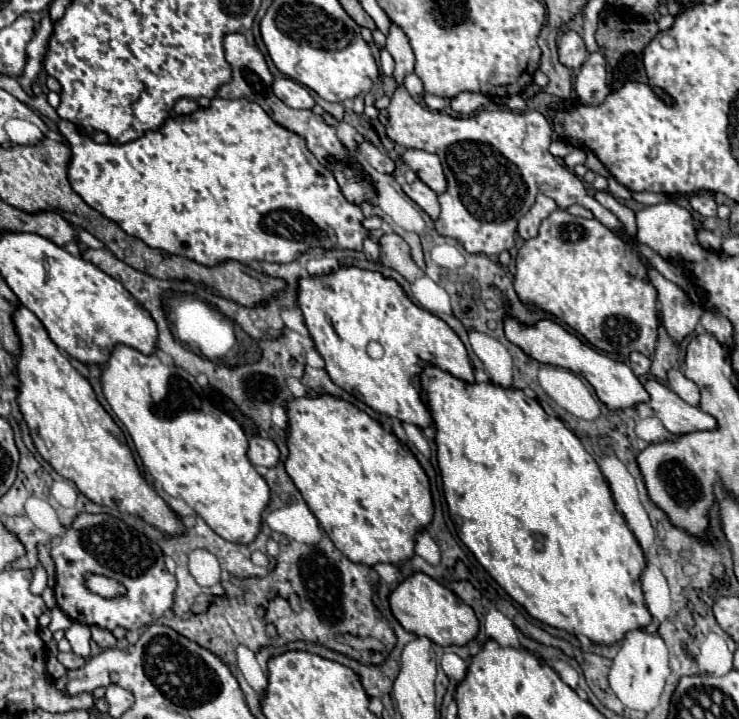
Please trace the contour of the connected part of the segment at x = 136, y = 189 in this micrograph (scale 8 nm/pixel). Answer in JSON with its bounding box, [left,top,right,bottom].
[59,99,367,265]

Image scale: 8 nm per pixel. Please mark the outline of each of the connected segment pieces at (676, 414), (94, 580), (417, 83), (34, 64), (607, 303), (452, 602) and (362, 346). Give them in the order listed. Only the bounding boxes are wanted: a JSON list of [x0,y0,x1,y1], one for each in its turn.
[[635,377,715,435],[85,573,127,599],[403,73,423,97],[17,15,53,97],[515,209,657,357],[387,571,479,645],[297,267,475,429]]

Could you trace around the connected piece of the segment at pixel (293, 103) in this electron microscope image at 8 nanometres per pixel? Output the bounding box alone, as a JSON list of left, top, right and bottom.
[271,77,315,109]

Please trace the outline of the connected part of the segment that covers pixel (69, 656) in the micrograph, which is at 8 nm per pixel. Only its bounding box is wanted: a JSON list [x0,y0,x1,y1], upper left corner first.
[57,653,85,669]

